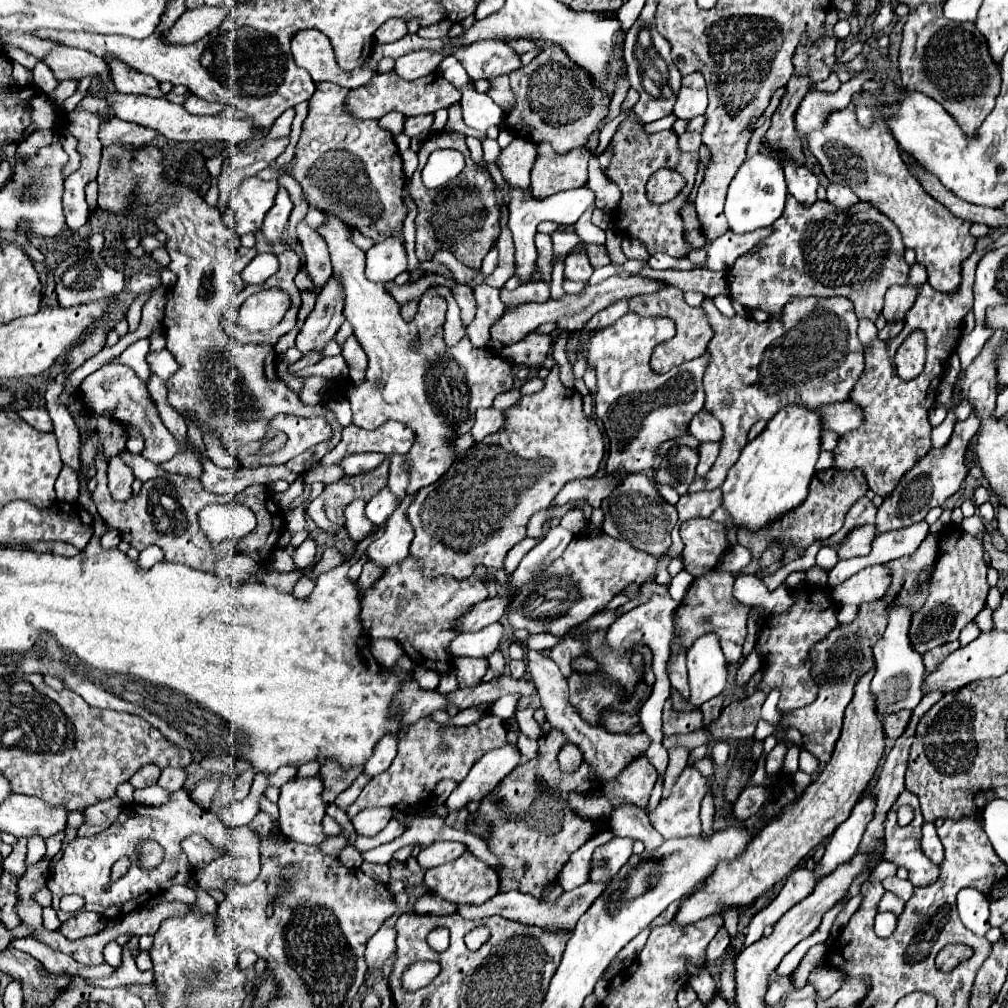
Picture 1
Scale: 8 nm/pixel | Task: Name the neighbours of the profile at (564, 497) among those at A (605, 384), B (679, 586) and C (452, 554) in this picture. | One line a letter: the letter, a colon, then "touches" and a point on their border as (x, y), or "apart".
A: touches (614, 476)
B: apart
C: touches (568, 482)

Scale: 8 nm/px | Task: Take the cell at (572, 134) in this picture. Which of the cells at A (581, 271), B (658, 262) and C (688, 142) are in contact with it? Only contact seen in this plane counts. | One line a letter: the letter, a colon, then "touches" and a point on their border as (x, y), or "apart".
A: apart
B: apart
C: apart

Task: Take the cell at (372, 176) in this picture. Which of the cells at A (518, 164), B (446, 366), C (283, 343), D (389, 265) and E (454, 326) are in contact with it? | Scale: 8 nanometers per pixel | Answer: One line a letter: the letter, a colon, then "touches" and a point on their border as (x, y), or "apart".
A: apart
B: touches (338, 219)
C: apart
D: touches (386, 236)
E: apart

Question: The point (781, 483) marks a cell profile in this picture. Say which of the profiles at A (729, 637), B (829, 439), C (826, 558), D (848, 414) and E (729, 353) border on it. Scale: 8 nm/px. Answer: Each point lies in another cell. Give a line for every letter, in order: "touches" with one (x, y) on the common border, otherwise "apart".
A: apart
B: touches (821, 440)
C: apart
D: touches (821, 418)
E: touches (791, 403)

